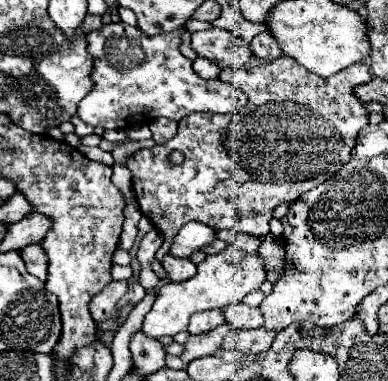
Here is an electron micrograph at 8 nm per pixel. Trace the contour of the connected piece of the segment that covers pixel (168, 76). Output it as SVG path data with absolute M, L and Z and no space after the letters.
M112 22L102 26L100 30L92 30L86 34L88 42L88 54L94 58L92 68L92 90L84 100L78 104L78 116L86 124L102 126L106 130L112 128L128 128L130 124L136 124L138 120L154 120L160 116L166 116L170 120L180 120L188 116L188 112L194 110L206 110L206 112L236 112L246 104L246 96L240 88L234 88L232 84L226 84L222 80L202 80L192 70L192 60L182 56L180 42L182 42L184 28L176 32L162 32L156 36L146 36L138 26L128 26L126 22Z

